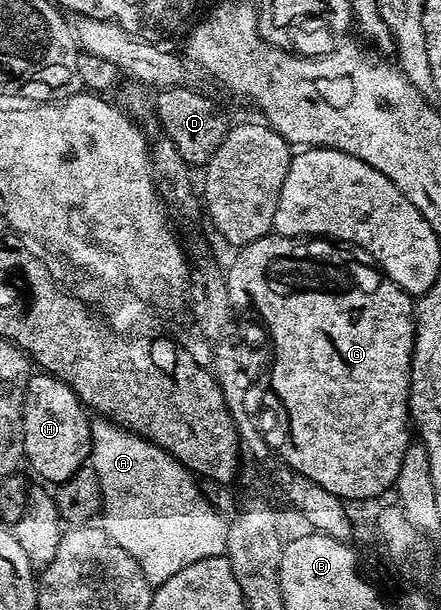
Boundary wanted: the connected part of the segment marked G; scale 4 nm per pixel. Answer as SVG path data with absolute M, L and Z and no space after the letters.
M269 233L258 241L239 248L235 255L236 260L226 267L228 291L233 297L240 298L241 295L241 300L260 307L260 311L264 311L264 319L268 319L268 327L272 327L272 335L276 335L276 356L272 364L276 366L276 391L284 395L284 403L288 403L288 411L292 411L292 435L296 435L296 451L292 451L292 465L296 465L293 469L310 477L310 481L322 485L322 489L330 489L330 493L345 501L376 499L383 491L391 492L402 466L403 454L410 442L408 393L412 390L412 351L416 348L418 330L413 296L407 295L398 284L387 279L379 267L361 257L355 250L337 245L324 237L301 241L296 237Z

